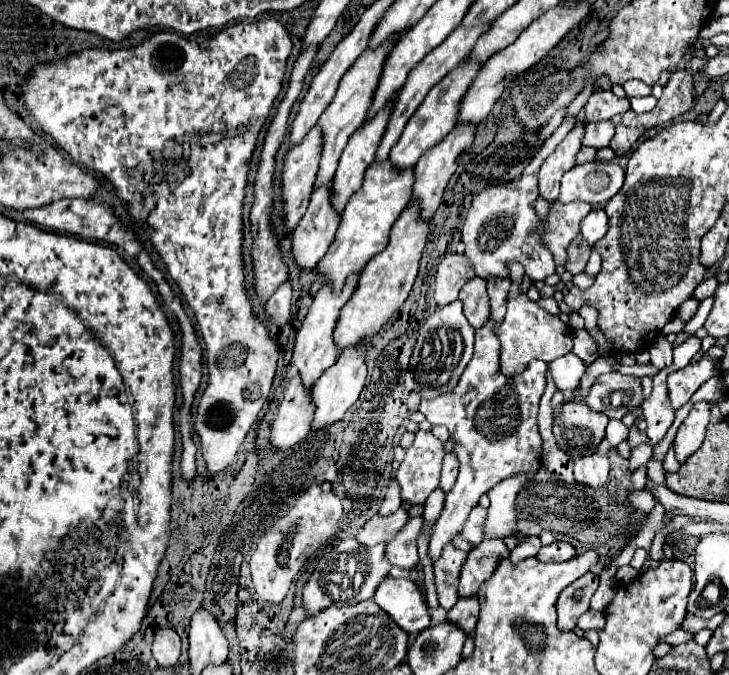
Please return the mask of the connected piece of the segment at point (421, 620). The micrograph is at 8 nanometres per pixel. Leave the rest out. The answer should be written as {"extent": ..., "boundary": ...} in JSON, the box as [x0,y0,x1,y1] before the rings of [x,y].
{"extent":[374,577,430,635],"boundary":[[[384,577],[374,593],[374,601],[402,627],[414,635],[430,627],[428,607],[412,579]]]}

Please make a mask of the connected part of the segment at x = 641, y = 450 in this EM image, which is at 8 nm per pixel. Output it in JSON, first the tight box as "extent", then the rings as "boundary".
{"extent":[628,443,652,473],"boundary":[[[648,443],[638,445],[634,451],[638,451],[638,453],[632,453],[632,457],[628,457],[628,463],[630,463],[630,473],[632,473],[632,471],[636,471],[638,467],[646,465],[646,463],[650,461],[650,457],[652,457],[652,447],[650,447]]]}

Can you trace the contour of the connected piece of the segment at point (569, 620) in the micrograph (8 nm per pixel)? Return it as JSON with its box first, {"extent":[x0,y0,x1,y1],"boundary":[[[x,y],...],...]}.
{"extent":[558,573,598,631],"boundary":[[[586,573],[586,577],[580,577],[574,581],[574,585],[568,585],[560,597],[558,597],[558,629],[572,631],[576,627],[576,621],[582,613],[590,609],[590,597],[598,589],[598,575]]]}

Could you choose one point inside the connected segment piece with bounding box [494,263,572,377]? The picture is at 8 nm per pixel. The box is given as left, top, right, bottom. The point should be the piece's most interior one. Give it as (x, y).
(527, 332)

